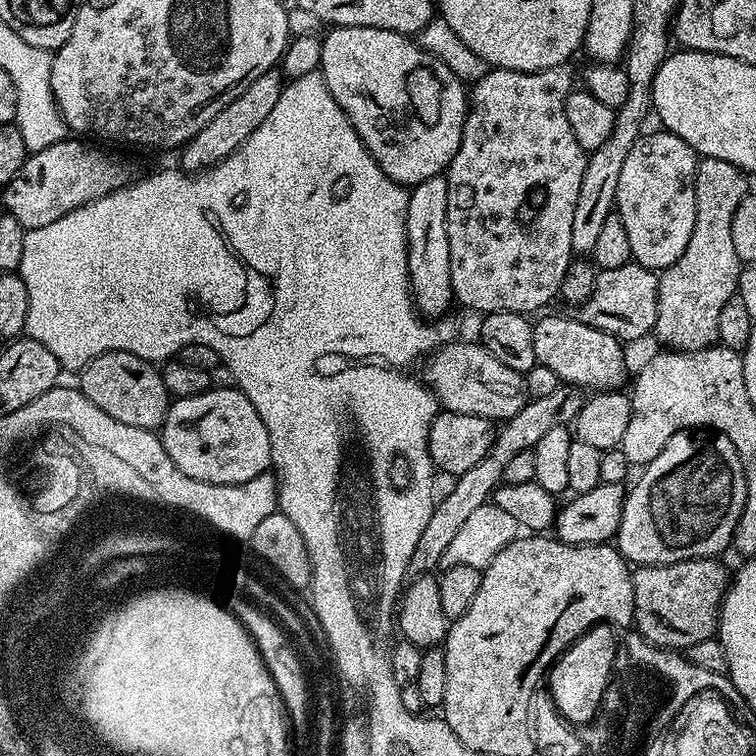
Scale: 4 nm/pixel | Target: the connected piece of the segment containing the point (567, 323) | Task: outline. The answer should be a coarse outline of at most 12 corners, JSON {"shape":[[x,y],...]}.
{"shape":[[579,318],[532,325],[536,363],[565,385],[610,392],[625,345]]}

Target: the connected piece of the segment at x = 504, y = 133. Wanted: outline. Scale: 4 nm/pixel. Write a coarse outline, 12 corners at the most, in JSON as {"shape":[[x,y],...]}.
{"shape":[[568,64],[473,83],[448,163],[455,303],[539,313],[588,156]]}

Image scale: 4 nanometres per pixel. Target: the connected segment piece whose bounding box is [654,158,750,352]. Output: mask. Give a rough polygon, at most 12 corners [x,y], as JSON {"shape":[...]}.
{"shape":[[696,165],[694,230],[658,276],[654,336],[718,341],[742,267],[730,226],[749,177]]}

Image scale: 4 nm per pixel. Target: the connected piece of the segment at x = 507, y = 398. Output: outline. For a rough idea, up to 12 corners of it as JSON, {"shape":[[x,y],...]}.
{"shape":[[479,342],[441,344],[422,380],[445,412],[493,422],[526,403],[523,375]]}

